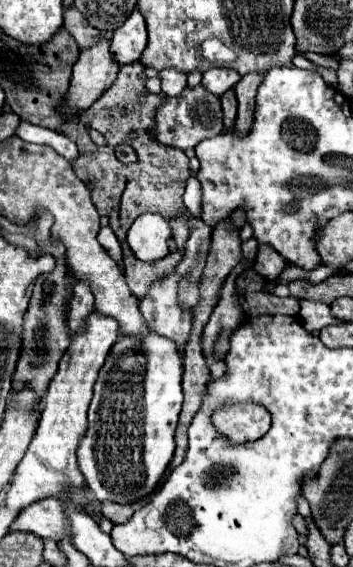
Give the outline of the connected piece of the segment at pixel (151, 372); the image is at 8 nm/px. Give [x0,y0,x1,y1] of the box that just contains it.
[78,329,184,505]

